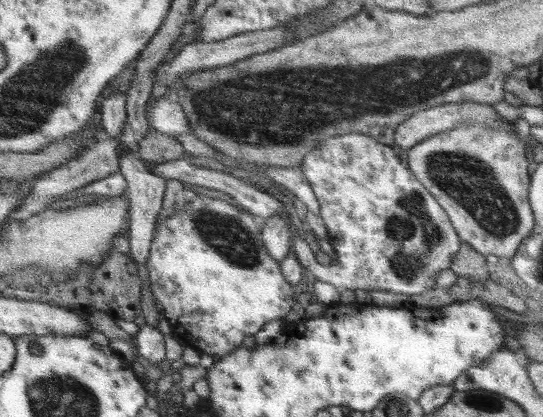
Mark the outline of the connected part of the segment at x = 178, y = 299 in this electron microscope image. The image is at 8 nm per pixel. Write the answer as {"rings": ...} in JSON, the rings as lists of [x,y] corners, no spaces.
{"rings":[[[189,194],[185,209],[155,223],[154,239],[149,259],[144,263],[149,271],[150,287],[161,303],[173,335],[184,346],[214,358],[237,350],[245,337],[257,333],[267,321],[286,317],[293,305],[293,289],[275,258],[266,252],[261,241],[261,225],[257,225],[246,210],[239,210],[223,199],[202,194]]]}

